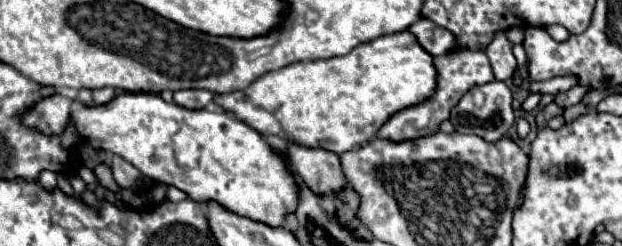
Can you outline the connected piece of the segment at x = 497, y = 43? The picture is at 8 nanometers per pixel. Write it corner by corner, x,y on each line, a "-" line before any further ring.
497,33
497,37
493,39
493,43
485,49
489,61
491,61
491,67
493,67
493,73
495,73
495,79
497,81
507,81
511,79
517,63
515,63
515,57
511,53
511,43
509,39
505,37
505,33

